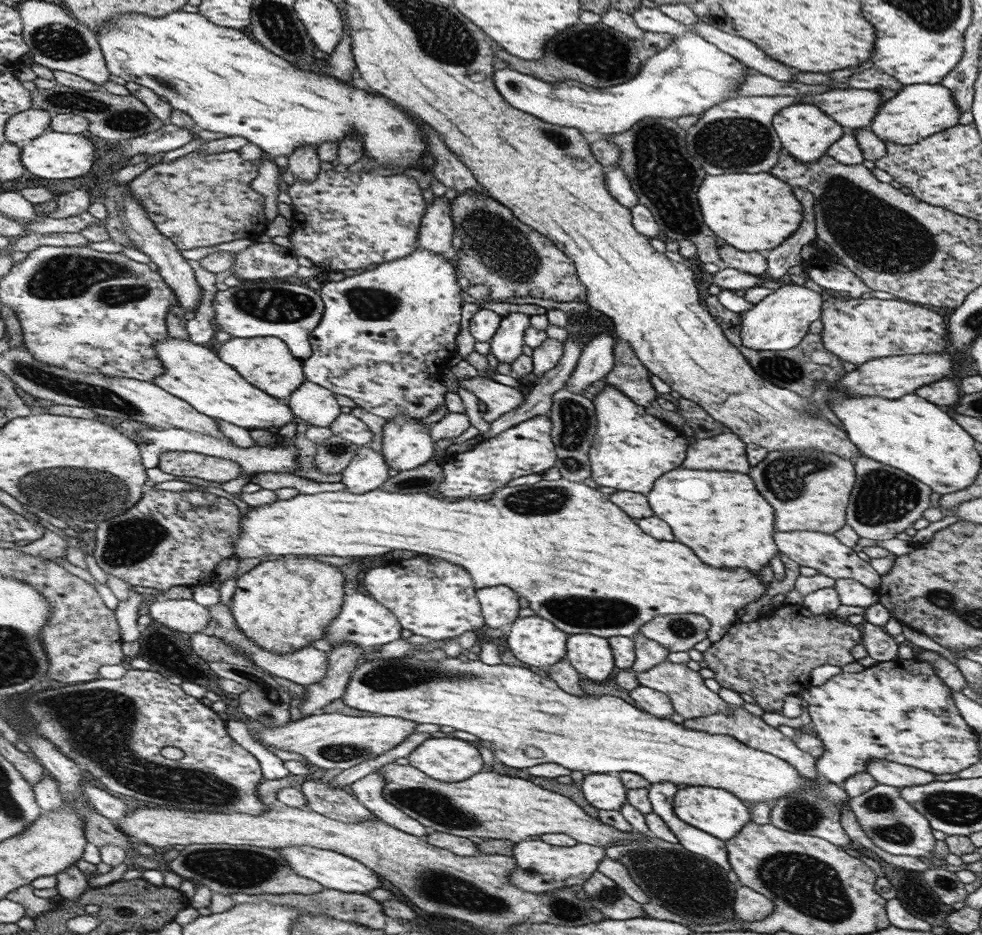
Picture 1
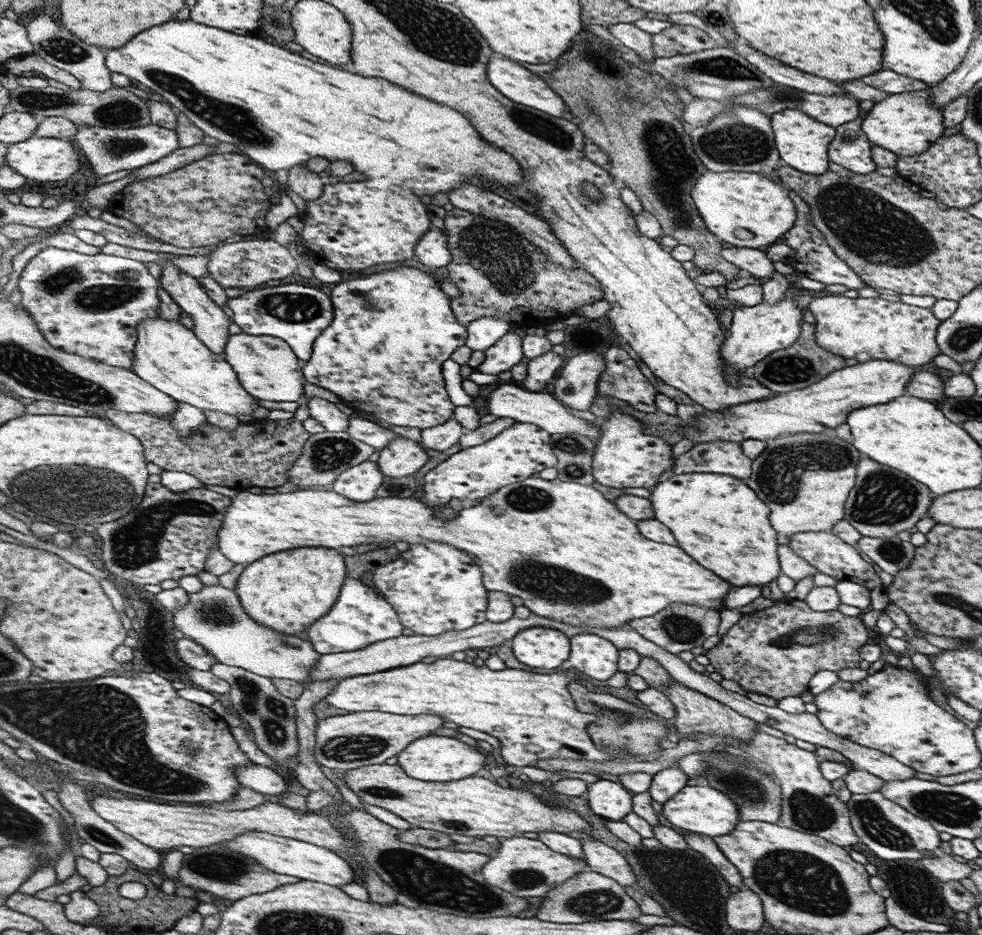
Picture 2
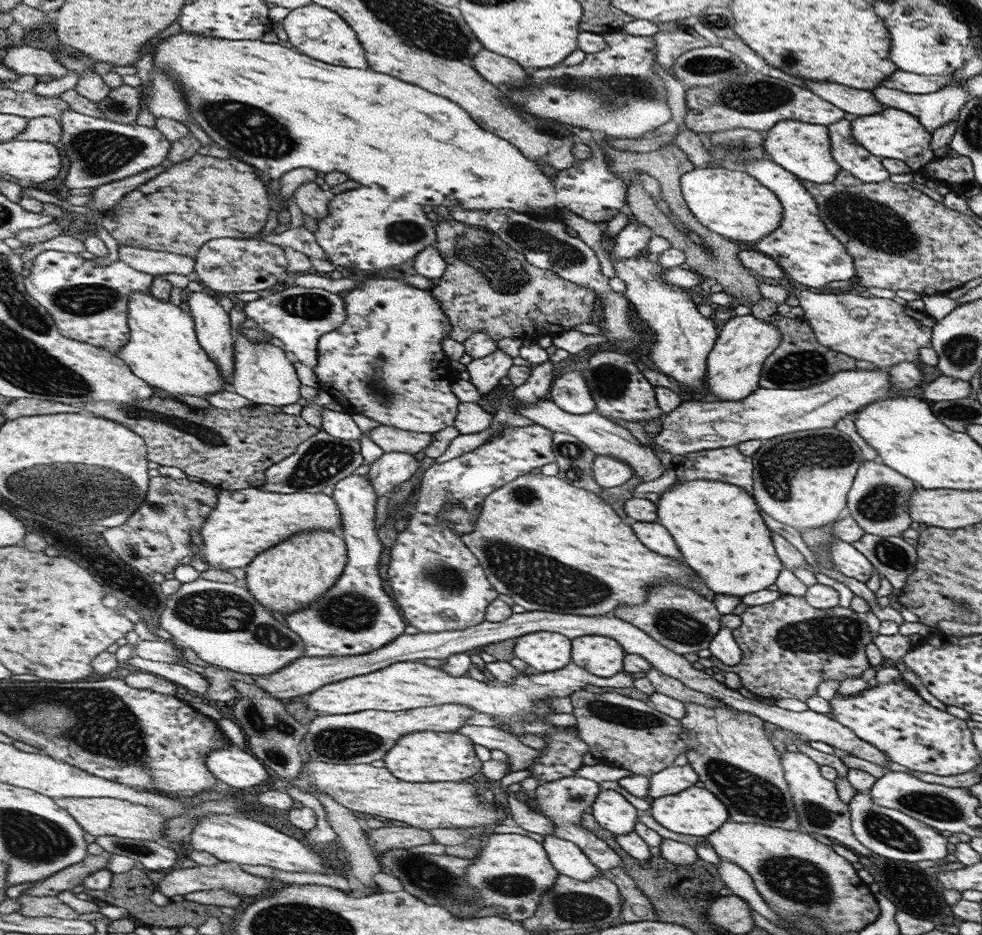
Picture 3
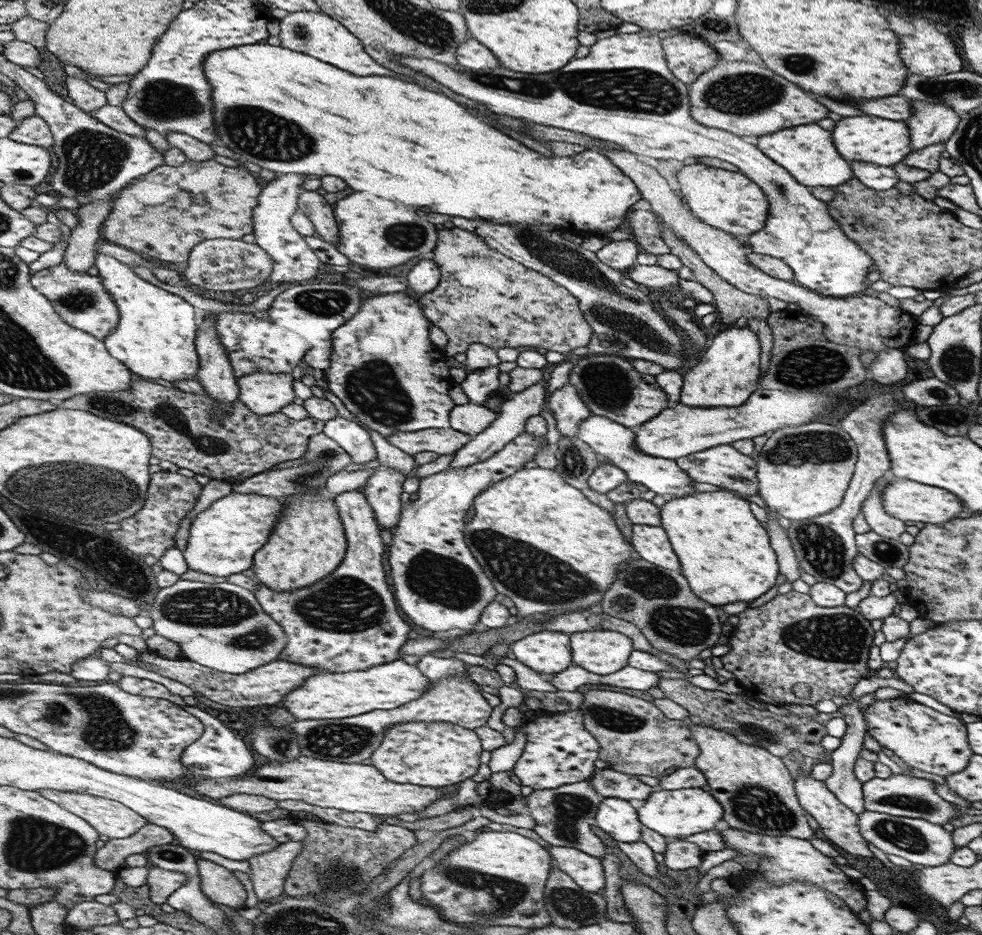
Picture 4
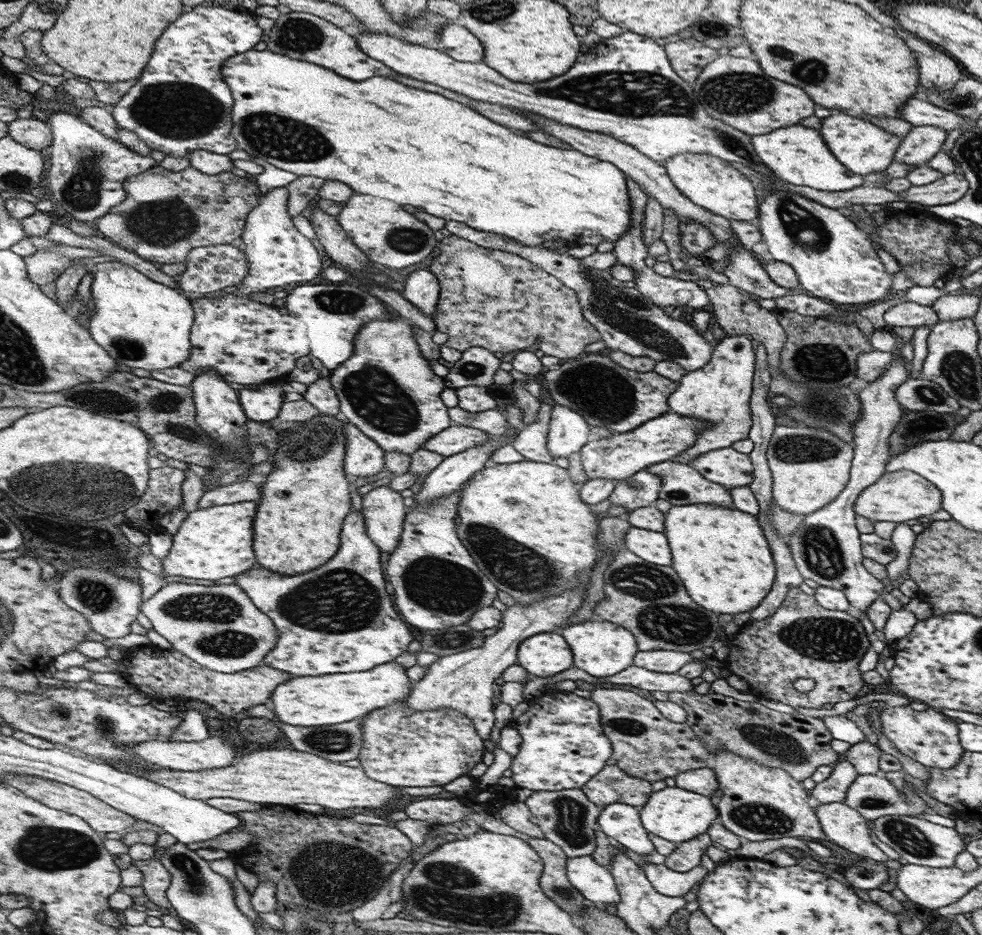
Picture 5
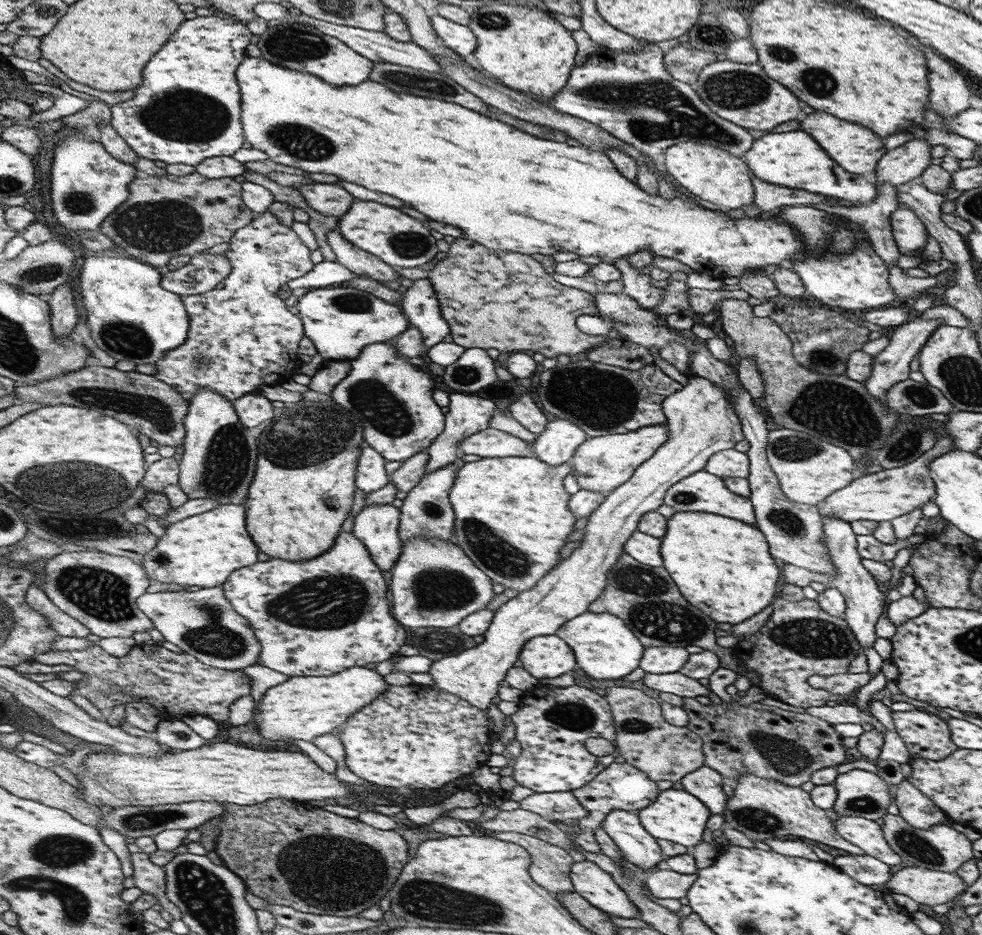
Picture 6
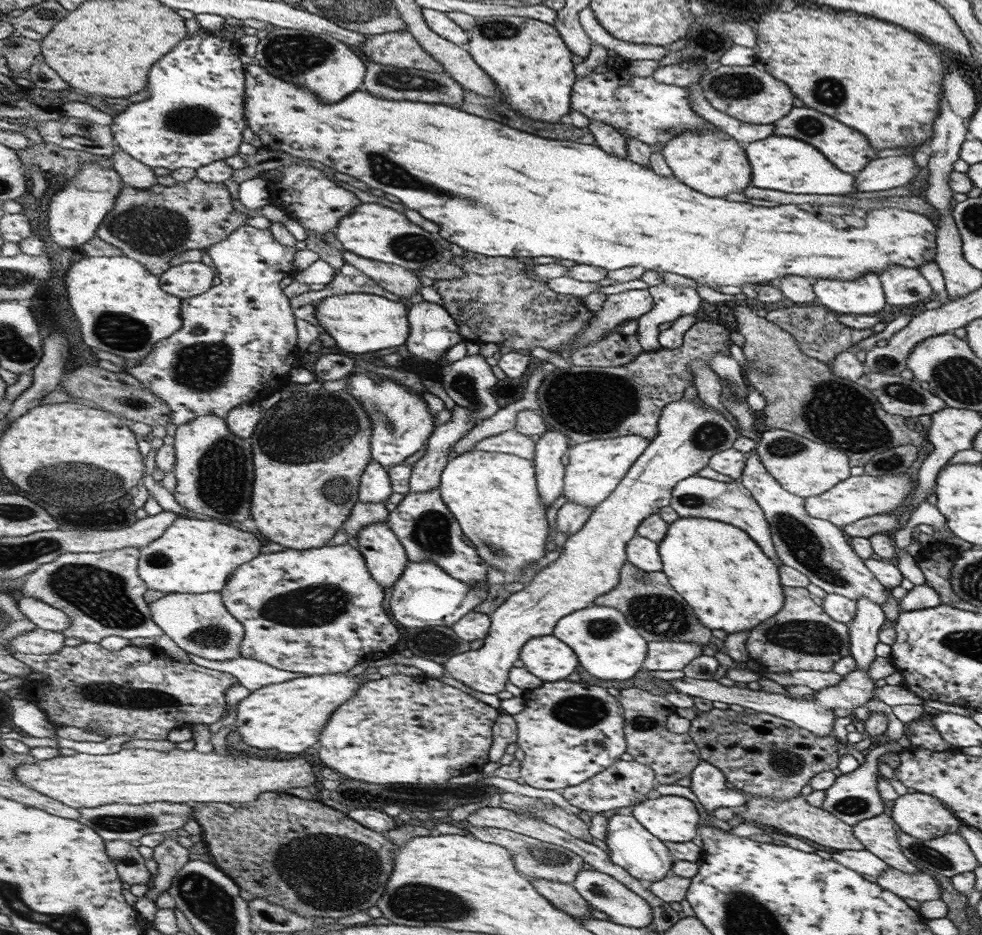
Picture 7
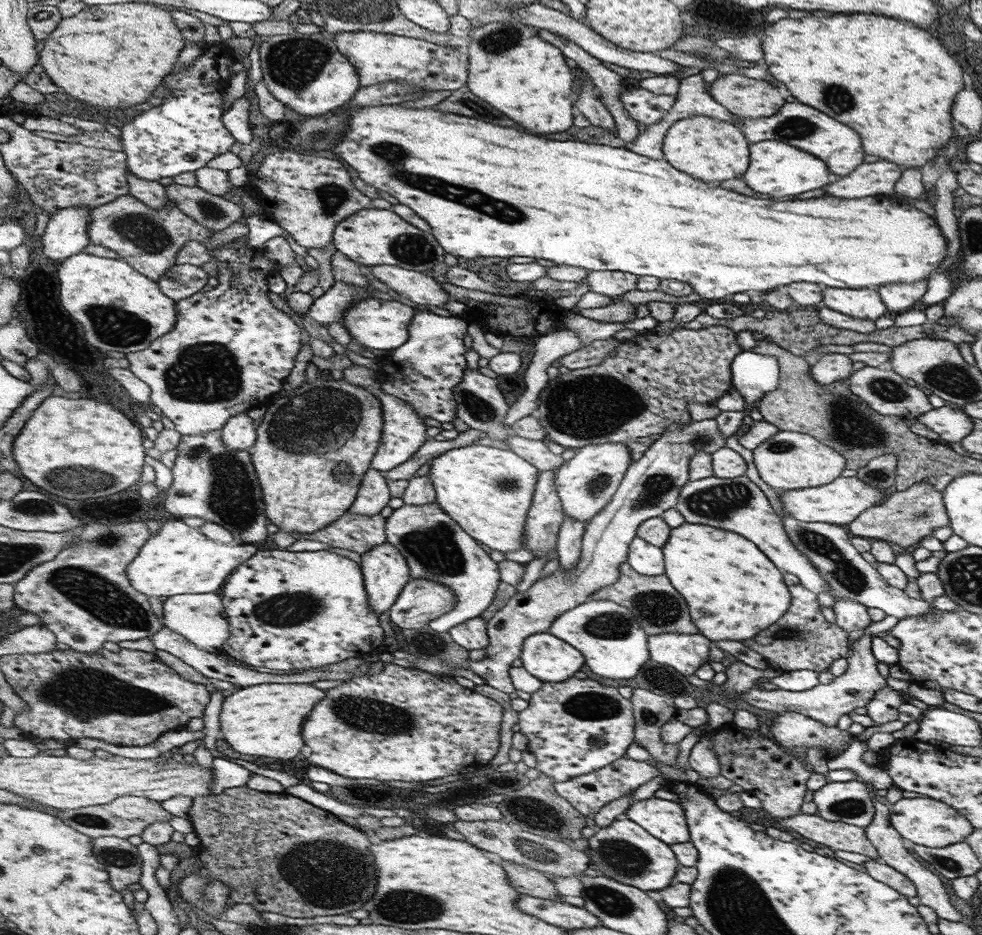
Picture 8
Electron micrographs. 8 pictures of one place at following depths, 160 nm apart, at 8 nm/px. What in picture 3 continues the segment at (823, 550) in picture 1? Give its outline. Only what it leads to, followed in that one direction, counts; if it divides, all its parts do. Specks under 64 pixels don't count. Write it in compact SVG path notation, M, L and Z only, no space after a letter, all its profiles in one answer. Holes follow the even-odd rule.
M840 539L831 542L831 560L833 566L844 576L856 578L860 582L868 582L874 565L853 545Z

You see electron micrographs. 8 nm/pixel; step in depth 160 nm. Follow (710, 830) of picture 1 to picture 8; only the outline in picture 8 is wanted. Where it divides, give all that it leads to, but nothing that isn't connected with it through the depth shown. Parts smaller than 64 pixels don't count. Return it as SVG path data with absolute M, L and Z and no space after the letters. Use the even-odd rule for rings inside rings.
M653 796L632 803L627 809L626 818L636 821L652 836L659 837L670 846L691 839L687 813L679 802Z

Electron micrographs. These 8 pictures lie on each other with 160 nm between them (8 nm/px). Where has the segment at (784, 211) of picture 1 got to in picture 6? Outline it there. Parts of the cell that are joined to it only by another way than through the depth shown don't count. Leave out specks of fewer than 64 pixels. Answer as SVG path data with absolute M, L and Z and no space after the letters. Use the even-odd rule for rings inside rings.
M688 141L667 148L661 158L668 169L669 176L702 200L708 200L724 210L750 206L754 202L750 166L742 157L738 157L734 153L726 152L711 144Z

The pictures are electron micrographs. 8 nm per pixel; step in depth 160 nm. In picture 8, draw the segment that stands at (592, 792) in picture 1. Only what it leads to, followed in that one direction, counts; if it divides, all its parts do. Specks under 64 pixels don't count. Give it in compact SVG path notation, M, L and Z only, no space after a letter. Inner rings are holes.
M617 818L610 826L601 828L590 837L589 843L590 866L601 872L601 876L644 892L671 887L681 867L670 845L659 837L652 836L643 826L628 818Z

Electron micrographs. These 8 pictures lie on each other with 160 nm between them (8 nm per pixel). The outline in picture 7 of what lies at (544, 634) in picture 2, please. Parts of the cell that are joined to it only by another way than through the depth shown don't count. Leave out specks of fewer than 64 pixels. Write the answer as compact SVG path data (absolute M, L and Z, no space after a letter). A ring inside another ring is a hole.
M548 635L528 640L519 659L528 672L544 683L551 683L564 680L576 670L576 655L559 637Z

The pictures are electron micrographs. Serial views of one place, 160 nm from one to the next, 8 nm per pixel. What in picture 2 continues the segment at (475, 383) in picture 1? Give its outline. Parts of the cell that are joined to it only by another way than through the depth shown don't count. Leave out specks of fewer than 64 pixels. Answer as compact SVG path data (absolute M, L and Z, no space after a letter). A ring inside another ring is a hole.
M505 383L504 385L497 387L490 394L490 400L488 400L488 412L490 415L498 417L510 417L514 421L537 424L540 429L546 430L551 435L556 434L580 434L580 436L586 436L590 438L592 442L597 443L600 440L600 428L596 428L594 422L587 422L583 418L574 416L560 403L550 391L530 392L526 391L523 387L518 387L515 384Z

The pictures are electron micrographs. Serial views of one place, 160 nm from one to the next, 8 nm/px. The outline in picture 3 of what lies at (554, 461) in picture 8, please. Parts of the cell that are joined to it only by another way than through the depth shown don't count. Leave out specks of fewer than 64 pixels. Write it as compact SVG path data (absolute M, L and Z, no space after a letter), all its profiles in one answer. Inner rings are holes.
M378 426L370 430L370 440L384 452L407 452L415 455L424 452L434 440L434 435L416 433L388 426Z

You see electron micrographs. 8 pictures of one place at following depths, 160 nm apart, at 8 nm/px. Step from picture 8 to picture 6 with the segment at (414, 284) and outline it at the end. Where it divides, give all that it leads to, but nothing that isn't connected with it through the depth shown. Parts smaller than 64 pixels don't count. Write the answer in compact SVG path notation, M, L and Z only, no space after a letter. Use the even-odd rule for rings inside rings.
M330 231L327 241L336 255L334 260L359 276L382 282L402 280L395 267L348 242L340 232Z

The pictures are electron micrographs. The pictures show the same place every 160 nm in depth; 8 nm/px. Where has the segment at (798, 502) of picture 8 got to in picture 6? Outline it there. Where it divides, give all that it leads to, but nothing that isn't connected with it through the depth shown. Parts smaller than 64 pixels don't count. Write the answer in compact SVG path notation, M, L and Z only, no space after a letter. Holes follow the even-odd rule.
M940 438L936 445L914 462L898 468L882 469L880 472L857 476L847 487L834 492L819 504L818 510L826 518L838 518L851 523L855 520L891 521L896 517L922 509L935 499L935 481L930 475L929 464L952 447L950 438Z

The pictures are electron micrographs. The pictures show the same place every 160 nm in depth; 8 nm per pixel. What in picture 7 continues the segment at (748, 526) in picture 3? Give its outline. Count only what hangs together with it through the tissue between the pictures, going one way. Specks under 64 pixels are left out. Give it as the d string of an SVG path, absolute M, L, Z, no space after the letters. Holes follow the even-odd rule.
M678 518L670 524L667 536L659 543L662 556L663 571L676 584L676 592L700 612L700 620L704 620L712 630L724 630L727 634L747 631L748 628L758 627L760 622L774 616L782 610L785 594L778 578L778 566L770 560L760 546L736 525L726 524L724 521L706 518Z

